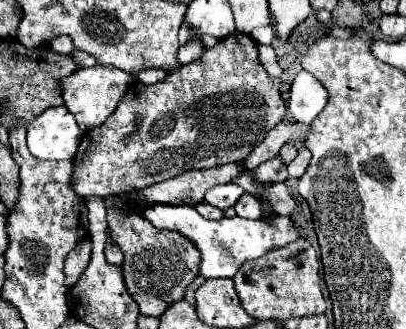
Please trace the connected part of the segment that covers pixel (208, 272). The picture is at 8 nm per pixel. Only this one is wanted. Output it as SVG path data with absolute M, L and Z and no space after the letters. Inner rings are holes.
M155 206L147 208L143 214L155 228L175 230L195 244L195 248L201 252L199 274L203 278L233 278L245 262L257 260L269 254L271 250L285 248L287 244L303 238L301 226L291 216L275 216L269 220L247 220L241 216L207 220L191 206Z

